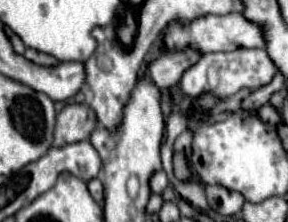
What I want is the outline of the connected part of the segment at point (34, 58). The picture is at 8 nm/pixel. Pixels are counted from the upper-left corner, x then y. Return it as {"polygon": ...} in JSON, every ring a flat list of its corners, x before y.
{"polygon":[[27,49,23,57,29,59,31,63,35,63,35,65,57,65,57,59,55,59,55,57,45,55,45,53,39,53,39,51,35,51,35,49]]}

